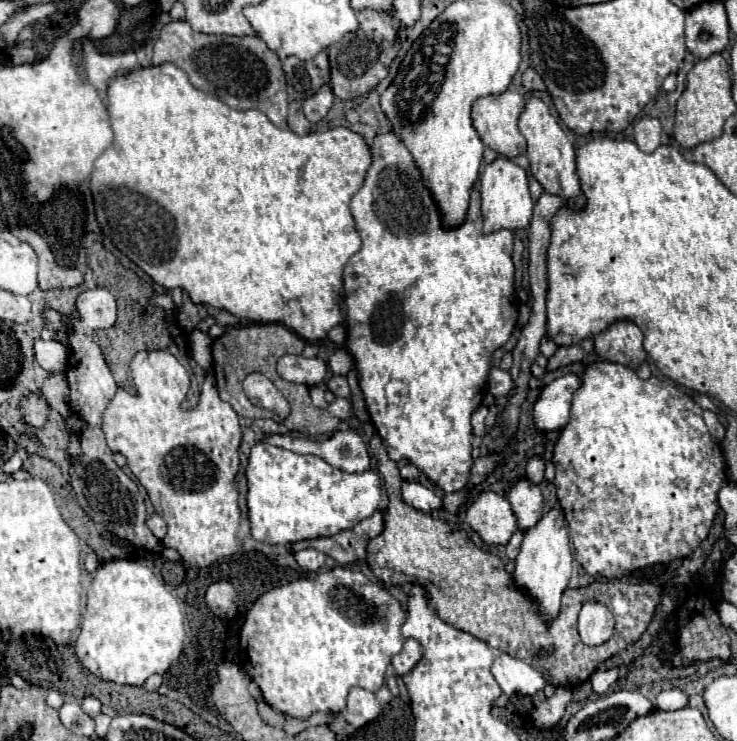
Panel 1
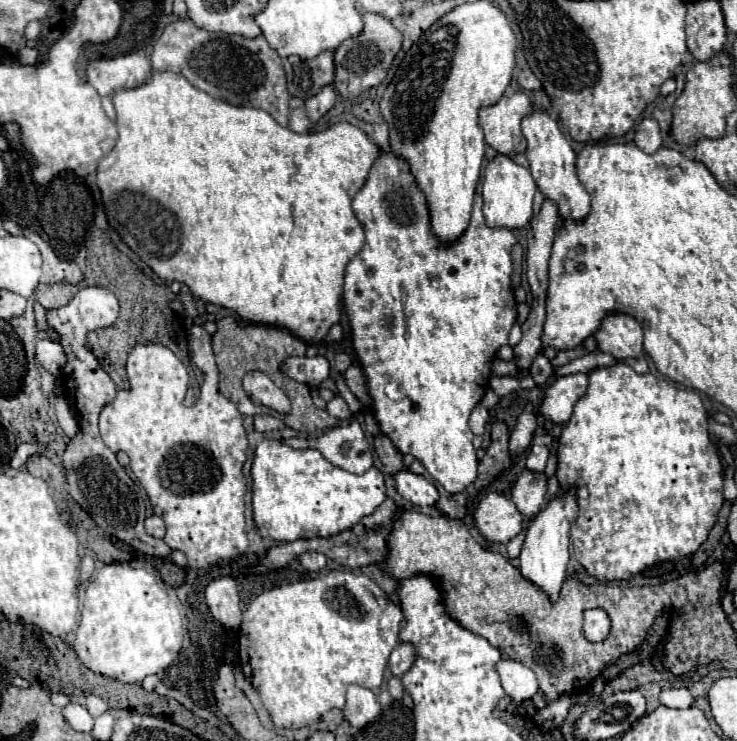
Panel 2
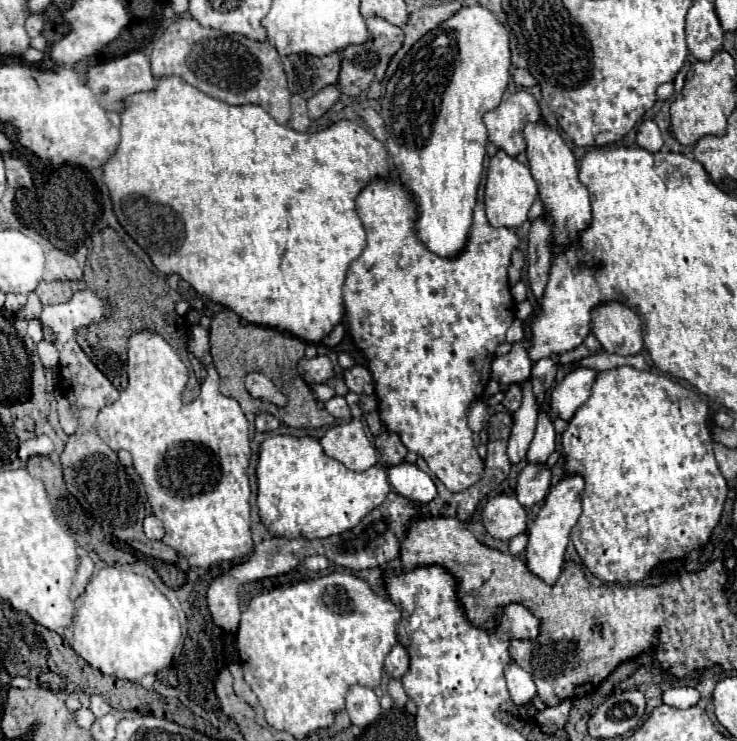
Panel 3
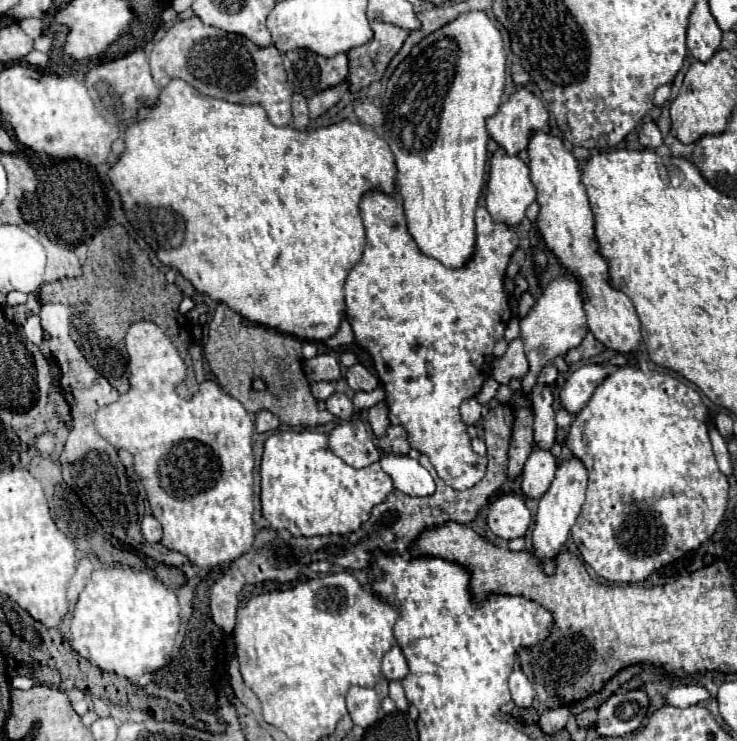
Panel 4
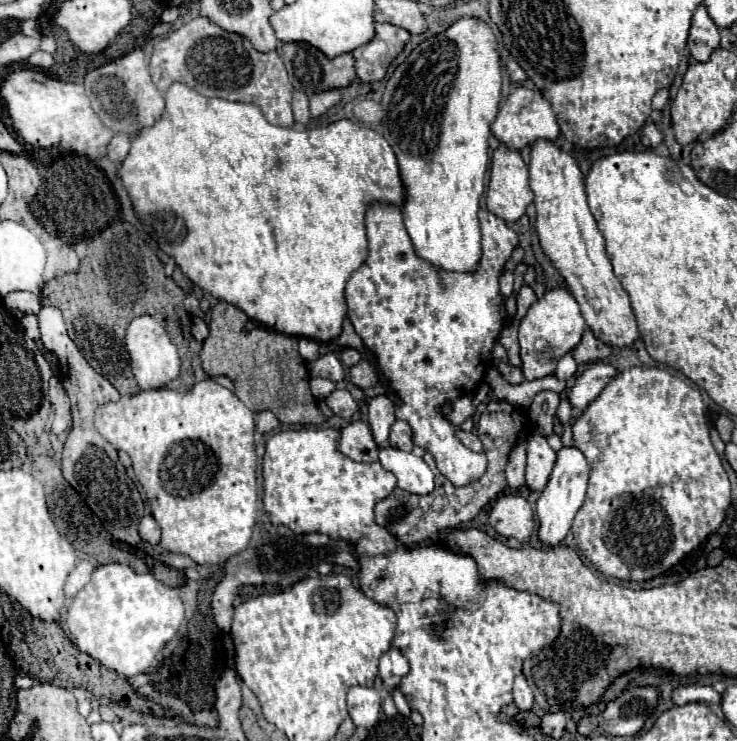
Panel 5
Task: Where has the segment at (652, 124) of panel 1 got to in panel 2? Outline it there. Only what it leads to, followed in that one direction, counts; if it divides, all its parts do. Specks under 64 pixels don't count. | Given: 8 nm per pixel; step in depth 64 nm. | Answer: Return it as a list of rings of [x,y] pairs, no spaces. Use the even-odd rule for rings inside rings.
[[[644,118],[638,126],[636,126],[636,136],[634,142],[640,150],[652,154],[662,146],[662,136],[660,136],[660,128],[658,122],[654,118]]]

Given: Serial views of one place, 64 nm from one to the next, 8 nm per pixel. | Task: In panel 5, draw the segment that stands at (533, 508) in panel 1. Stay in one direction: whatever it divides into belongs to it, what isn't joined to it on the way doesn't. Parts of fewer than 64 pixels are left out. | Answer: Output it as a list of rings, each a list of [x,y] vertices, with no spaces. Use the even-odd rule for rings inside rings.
[[[530,436],[528,444],[526,444],[526,454],[528,454],[528,462],[526,462],[526,486],[530,490],[538,490],[542,492],[550,472],[554,468],[556,462],[556,452],[550,448],[550,444],[546,442],[544,436]]]

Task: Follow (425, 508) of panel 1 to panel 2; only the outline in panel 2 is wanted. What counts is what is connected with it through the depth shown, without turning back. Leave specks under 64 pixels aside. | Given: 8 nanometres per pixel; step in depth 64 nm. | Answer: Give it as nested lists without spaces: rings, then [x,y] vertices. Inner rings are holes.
[[[400,470],[394,474],[394,482],[396,482],[396,490],[410,500],[412,504],[418,506],[432,506],[438,500],[438,490],[432,482],[428,482],[424,476],[414,474],[410,470]]]

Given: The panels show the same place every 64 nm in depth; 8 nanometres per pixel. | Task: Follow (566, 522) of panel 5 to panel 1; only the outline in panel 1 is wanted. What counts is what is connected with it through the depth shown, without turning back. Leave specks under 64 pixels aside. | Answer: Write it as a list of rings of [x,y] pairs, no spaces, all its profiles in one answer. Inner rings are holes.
[[[552,508],[546,512],[536,526],[528,528],[524,534],[524,542],[514,566],[514,584],[524,588],[532,598],[538,598],[540,612],[548,616],[556,616],[560,610],[560,596],[568,586],[572,572],[572,554],[568,544],[568,524],[562,508]]]

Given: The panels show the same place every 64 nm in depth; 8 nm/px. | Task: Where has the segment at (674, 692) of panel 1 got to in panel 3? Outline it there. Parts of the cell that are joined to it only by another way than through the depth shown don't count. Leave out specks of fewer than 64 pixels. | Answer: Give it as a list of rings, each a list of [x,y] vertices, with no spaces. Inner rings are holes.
[[[680,686],[680,688],[668,688],[662,698],[664,698],[664,704],[668,704],[668,706],[674,706],[674,708],[692,708],[702,698],[702,694],[696,688]]]

